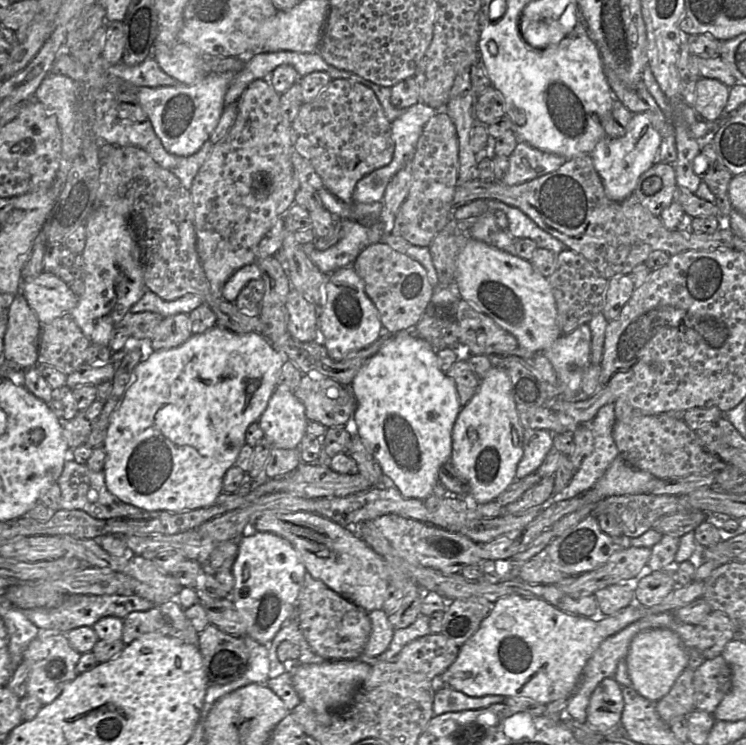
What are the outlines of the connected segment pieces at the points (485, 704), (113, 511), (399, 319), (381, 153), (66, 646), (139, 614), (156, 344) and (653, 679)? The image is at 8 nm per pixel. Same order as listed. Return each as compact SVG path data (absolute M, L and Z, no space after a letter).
M441 685L437 686L435 692L433 714L441 715L447 712L488 708L490 705L502 703L506 699L507 697L500 695L470 697L451 687Z
M73 451L64 463L63 471L57 480L61 490L61 510L83 510L90 516L98 519L110 519L116 517L139 518L143 509L125 503L113 495L106 486L103 470L92 471L86 464L79 464L73 460Z
M383 242L365 247L352 267L364 284L365 293L378 311L384 332L397 334L414 329L426 312L435 290L428 280L425 268Z
M331 79L330 83L309 103L302 103L292 123L295 150L313 166L324 188L346 204L353 203L356 183L375 169L390 163L394 152L390 122L369 87L346 79Z
M38 632L23 652L22 659L27 661L29 676L27 694L37 698L43 705L53 702L76 676L76 665L81 653L74 650L66 633Z
M153 606L147 610L132 611L124 617L121 640L127 645L142 634L157 632L167 635L171 626L171 622L161 612L159 606Z
M178 313L164 317L151 338L153 351L175 348L192 337L189 315Z
M654 628L639 632L631 641L624 658L631 686L643 697L659 701L671 689L680 674L688 668L687 649L680 637L669 629Z

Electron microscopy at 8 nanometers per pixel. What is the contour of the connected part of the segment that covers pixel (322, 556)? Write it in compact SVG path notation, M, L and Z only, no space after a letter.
M266 510L251 524L254 530L268 531L287 539L298 552L307 572L323 581L329 588L355 603L366 612L382 610L389 585L389 576L384 559L377 554L352 527L342 526L317 513L306 511Z

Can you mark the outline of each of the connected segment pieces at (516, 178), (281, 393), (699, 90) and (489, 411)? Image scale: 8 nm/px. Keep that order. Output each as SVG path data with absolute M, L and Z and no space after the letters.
M518 141L508 157L508 169L500 182L509 186L522 184L556 171L566 161L562 156Z
M277 385L259 416L258 423L273 447L299 448L306 434L304 404L286 386Z
M701 77L696 84L696 98L693 109L700 118L717 122L728 101L730 88L722 82Z
M493 367L480 380L479 387L471 400L461 408L452 430L452 453L450 461L467 483L467 496L476 504L493 502L516 480L516 469L523 456L523 430L507 372Z

